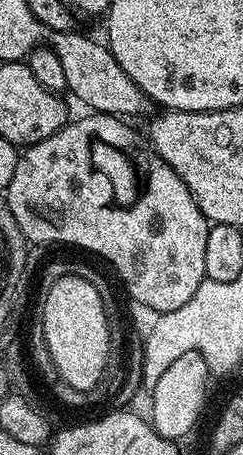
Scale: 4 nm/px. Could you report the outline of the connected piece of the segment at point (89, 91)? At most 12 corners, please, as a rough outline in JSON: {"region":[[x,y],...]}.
{"region":[[56,32],[70,94],[98,114],[140,114],[150,99],[103,41]]}

